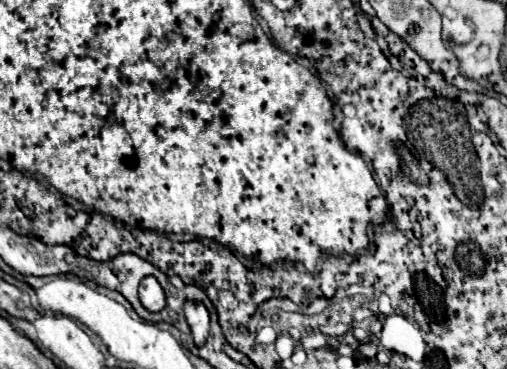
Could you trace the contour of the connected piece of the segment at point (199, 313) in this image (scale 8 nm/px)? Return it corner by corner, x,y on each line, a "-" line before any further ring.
186,301
184,315
186,315
186,321
190,325
196,347
202,347
208,339
208,333
210,333
210,317
208,317
206,307
200,301

